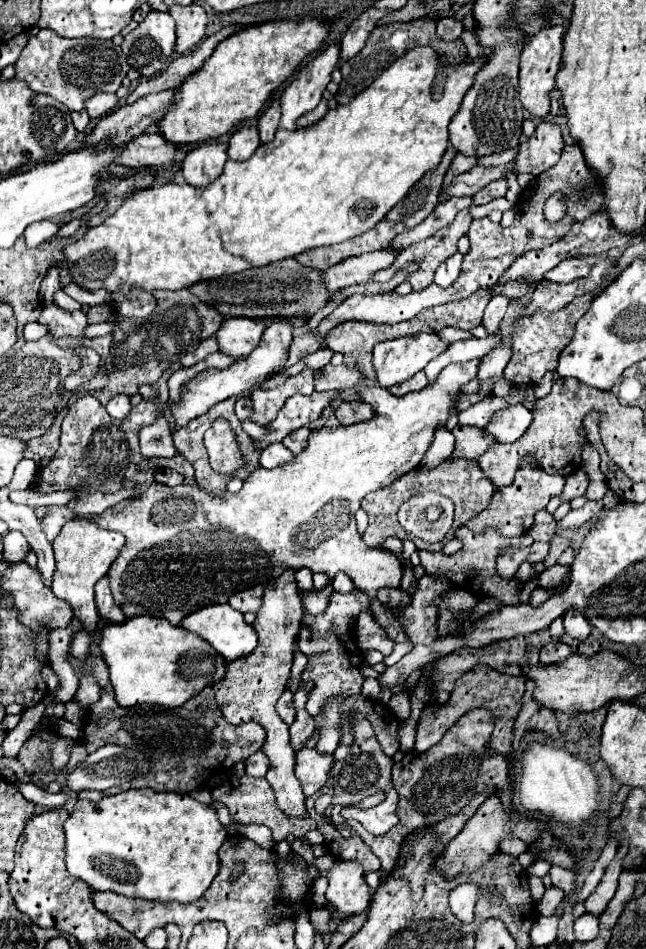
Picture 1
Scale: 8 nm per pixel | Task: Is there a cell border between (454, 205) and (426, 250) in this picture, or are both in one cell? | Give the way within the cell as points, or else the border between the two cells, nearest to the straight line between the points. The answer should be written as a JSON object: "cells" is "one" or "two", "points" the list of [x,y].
{"cells":"two","points":[[399,251],[415,243],[427,240],[427,237],[435,235],[443,227],[450,225],[455,220],[457,213],[460,213],[463,209],[469,210]]}

